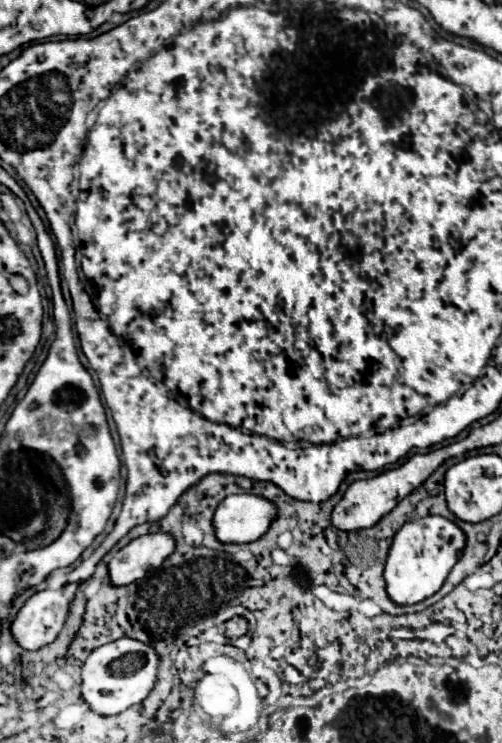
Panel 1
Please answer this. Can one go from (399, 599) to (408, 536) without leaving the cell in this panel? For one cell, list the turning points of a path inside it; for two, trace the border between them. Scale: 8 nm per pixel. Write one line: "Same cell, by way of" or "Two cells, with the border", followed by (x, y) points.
Same cell, by way of (409, 565)

